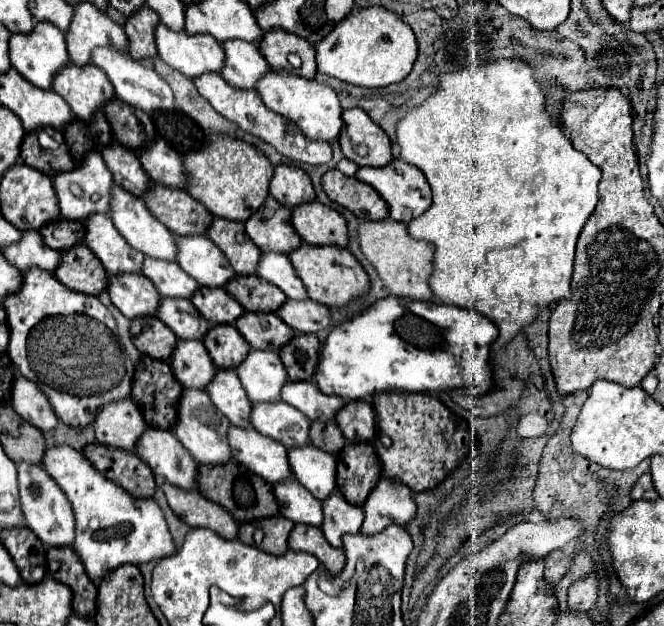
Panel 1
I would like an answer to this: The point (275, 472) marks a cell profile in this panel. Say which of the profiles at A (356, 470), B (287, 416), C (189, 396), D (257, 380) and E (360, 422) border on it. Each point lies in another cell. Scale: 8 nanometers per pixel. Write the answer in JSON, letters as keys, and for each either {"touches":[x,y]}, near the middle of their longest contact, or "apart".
{"A":"apart","B":{"touches":[269,437]},"C":{"touches":[228,441]},"D":"apart","E":"apart"}

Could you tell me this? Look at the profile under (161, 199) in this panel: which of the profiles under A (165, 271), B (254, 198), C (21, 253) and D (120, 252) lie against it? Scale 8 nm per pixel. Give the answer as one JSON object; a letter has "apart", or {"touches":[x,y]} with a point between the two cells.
{"A":"apart","B":{"touches":[200,202]},"C":"apart","D":"apart"}

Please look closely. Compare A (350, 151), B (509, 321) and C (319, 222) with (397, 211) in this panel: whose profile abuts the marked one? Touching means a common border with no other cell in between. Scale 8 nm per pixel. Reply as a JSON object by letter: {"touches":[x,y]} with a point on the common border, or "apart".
{"A":{"touches":[376,166]},"B":{"touches":[428,185]},"C":"apart"}

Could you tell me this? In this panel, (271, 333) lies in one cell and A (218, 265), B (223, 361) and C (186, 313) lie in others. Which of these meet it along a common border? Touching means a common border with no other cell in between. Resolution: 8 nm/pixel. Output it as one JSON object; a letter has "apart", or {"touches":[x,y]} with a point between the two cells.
{"A":"apart","B":{"touches":[242,335]},"C":"apart"}

